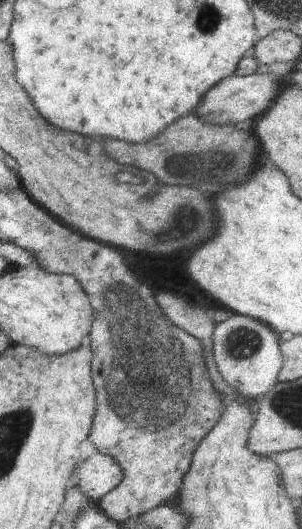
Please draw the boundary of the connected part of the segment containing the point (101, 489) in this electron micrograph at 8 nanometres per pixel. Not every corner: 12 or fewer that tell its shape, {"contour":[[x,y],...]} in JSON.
{"contour":[[96,452],[78,464],[76,485],[97,503],[122,482],[111,456]]}

